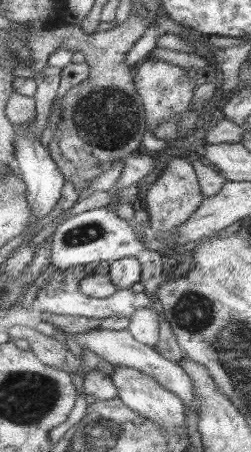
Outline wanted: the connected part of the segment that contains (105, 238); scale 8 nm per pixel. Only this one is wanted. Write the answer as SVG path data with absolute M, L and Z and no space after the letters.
M108 207L90 209L66 219L57 226L51 244L52 264L60 270L85 266L94 261L105 264L124 258L136 258L142 266L140 282L144 285L147 295L157 292L168 278L162 266L162 252L147 250L135 233L134 223L120 218L114 209L110 210Z

